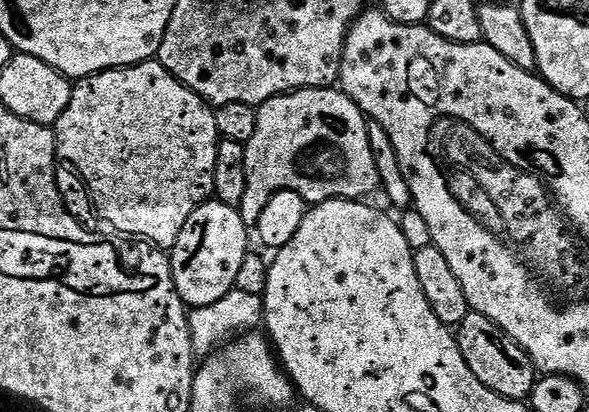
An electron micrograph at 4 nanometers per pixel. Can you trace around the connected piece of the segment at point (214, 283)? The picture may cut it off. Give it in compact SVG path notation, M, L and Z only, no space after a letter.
M215 200L202 203L186 220L186 228L182 228L170 251L172 279L185 307L215 304L236 289L238 267L250 252L248 234L250 238L250 227L242 220L239 209Z

